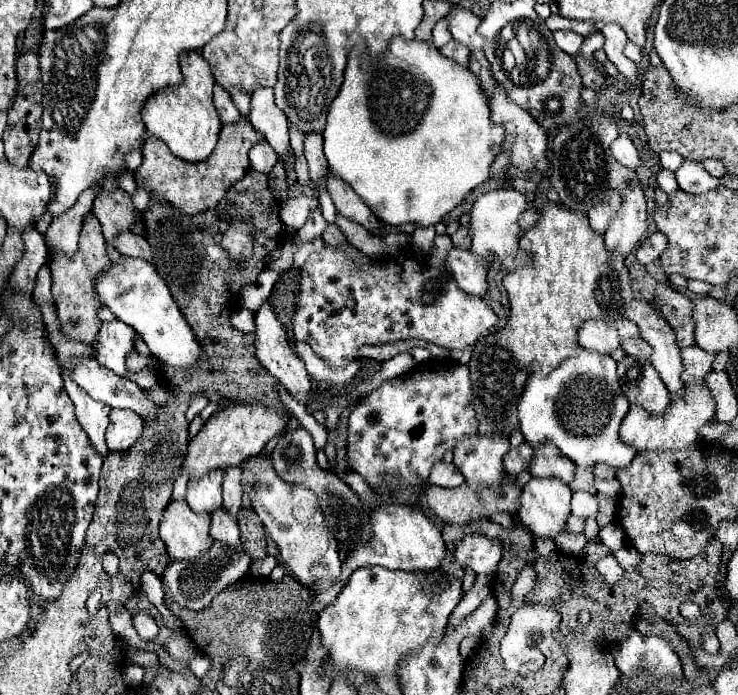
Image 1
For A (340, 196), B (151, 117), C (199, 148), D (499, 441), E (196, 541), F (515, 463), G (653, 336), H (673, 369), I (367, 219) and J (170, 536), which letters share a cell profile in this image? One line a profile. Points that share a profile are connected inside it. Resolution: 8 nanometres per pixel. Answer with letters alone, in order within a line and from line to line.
A I
B C
D
E J
F
G H

